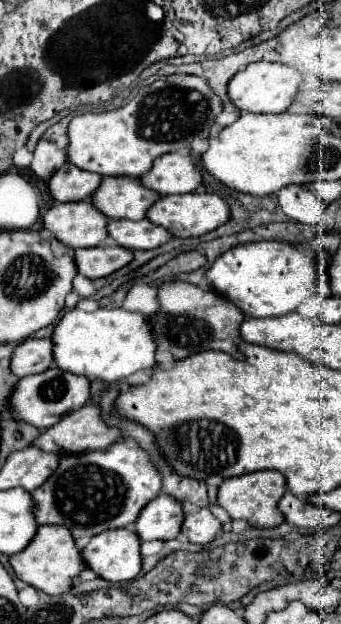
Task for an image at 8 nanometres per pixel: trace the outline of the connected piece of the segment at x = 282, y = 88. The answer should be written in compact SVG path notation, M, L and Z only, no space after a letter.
M260 61L260 63L250 63L244 71L236 73L234 79L230 79L228 95L238 109L246 109L252 113L284 113L292 105L302 81L304 75L294 67Z

